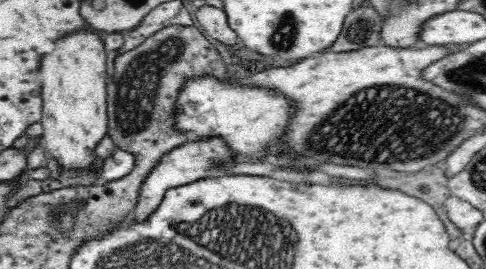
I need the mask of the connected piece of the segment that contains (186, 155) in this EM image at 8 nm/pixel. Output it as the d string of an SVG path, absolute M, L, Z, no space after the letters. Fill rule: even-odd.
M191 140L183 146L173 148L169 154L163 154L163 158L157 162L157 166L151 170L151 174L147 174L147 180L141 186L139 202L135 208L135 220L147 222L147 218L151 218L151 214L155 214L155 210L163 204L163 196L167 194L167 190L175 190L175 188L187 186L195 180L207 178L207 172L217 170L215 168L217 162L229 162L229 160L231 160L231 156L229 156L229 150L223 140Z

